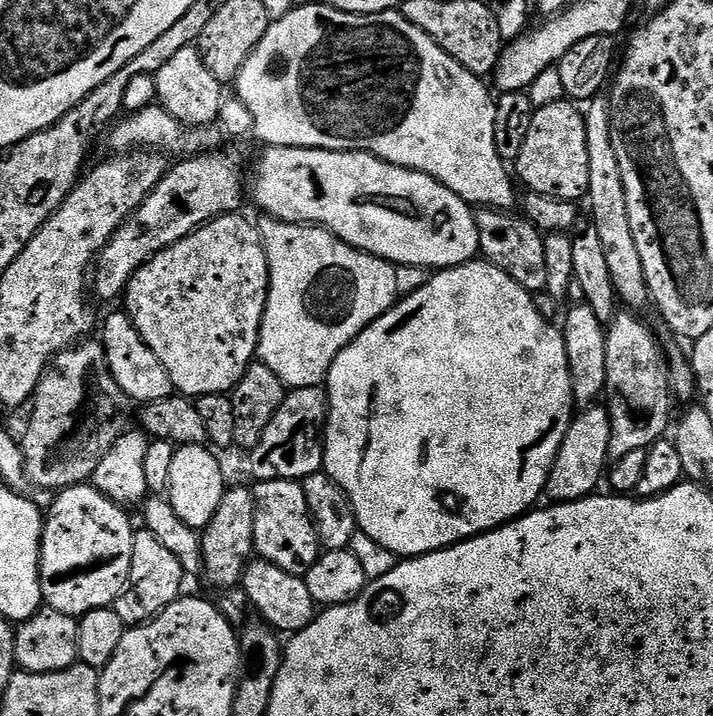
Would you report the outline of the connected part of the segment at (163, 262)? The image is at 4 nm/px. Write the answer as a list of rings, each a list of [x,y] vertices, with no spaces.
[[[244,214],[218,216],[216,219],[211,220],[209,224],[202,225],[201,228],[197,228],[186,238],[179,240],[174,246],[156,253],[154,259],[146,262],[133,274],[122,297],[122,303],[125,304],[123,304],[123,307],[126,309],[129,318],[134,322],[138,334],[142,334],[146,346],[150,346],[150,350],[154,350],[154,354],[158,354],[158,362],[162,362],[162,366],[166,366],[166,374],[170,374],[173,389],[179,395],[189,398],[199,398],[206,394],[218,394],[219,392],[231,393],[233,386],[239,382],[242,374],[249,364],[253,363],[254,357],[257,355],[260,343],[260,323],[264,317],[267,301],[268,259],[266,258],[266,250],[260,242],[257,225],[255,223],[251,224],[244,217]]]

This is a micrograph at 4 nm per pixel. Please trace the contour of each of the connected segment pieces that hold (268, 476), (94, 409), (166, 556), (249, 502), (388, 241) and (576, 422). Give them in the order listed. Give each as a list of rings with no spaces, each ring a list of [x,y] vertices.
[[[323,387],[293,388],[285,395],[278,414],[270,418],[258,446],[250,449],[253,481],[294,480],[303,482],[307,476],[324,467],[324,426],[328,422],[328,394]]]
[[[88,338],[59,352],[52,357],[52,363],[30,397],[32,413],[22,437],[27,479],[40,488],[55,490],[88,484],[94,470],[98,470],[98,462],[106,458],[106,450],[129,427],[128,407],[128,395],[114,382],[99,339]]]
[[[147,530],[137,531],[128,585],[114,605],[118,618],[122,618],[126,626],[139,626],[148,623],[149,620],[155,620],[175,600],[181,599],[180,587],[183,586],[184,580],[186,581],[186,573],[178,558],[174,558],[174,554],[170,554],[170,550],[166,550],[166,546],[162,546],[162,542],[154,538],[154,534]]]
[[[225,487],[222,502],[214,510],[214,518],[202,529],[200,537],[204,559],[203,579],[208,579],[220,590],[232,590],[244,578],[244,570],[254,556],[254,494],[252,488]]]
[[[271,146],[263,149],[264,157],[256,164],[256,185],[251,185],[250,192],[256,195],[256,204],[261,208],[261,213],[273,216],[275,220],[285,220],[291,224],[319,225],[332,232],[342,242],[354,246],[358,250],[368,252],[371,256],[377,256],[388,263],[397,266],[409,264],[412,268],[432,268],[428,270],[443,270],[457,268],[460,264],[466,264],[469,260],[477,259],[480,243],[478,242],[478,226],[476,225],[476,212],[473,205],[467,204],[454,190],[450,190],[442,182],[438,182],[425,172],[415,172],[413,168],[403,168],[397,164],[388,164],[379,156],[370,152],[331,152],[321,148],[274,148]]]
[[[588,406],[577,411],[572,417],[572,425],[566,430],[566,438],[562,438],[562,446],[544,487],[544,496],[550,498],[552,504],[565,504],[593,495],[606,476],[609,446],[610,418],[607,407]]]

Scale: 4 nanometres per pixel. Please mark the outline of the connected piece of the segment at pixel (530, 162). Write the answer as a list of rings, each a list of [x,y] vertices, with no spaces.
[[[565,98],[551,102],[532,113],[522,154],[514,161],[519,183],[529,192],[559,200],[580,202],[588,195],[590,186],[590,158],[586,154],[586,122],[584,112],[572,100]]]

